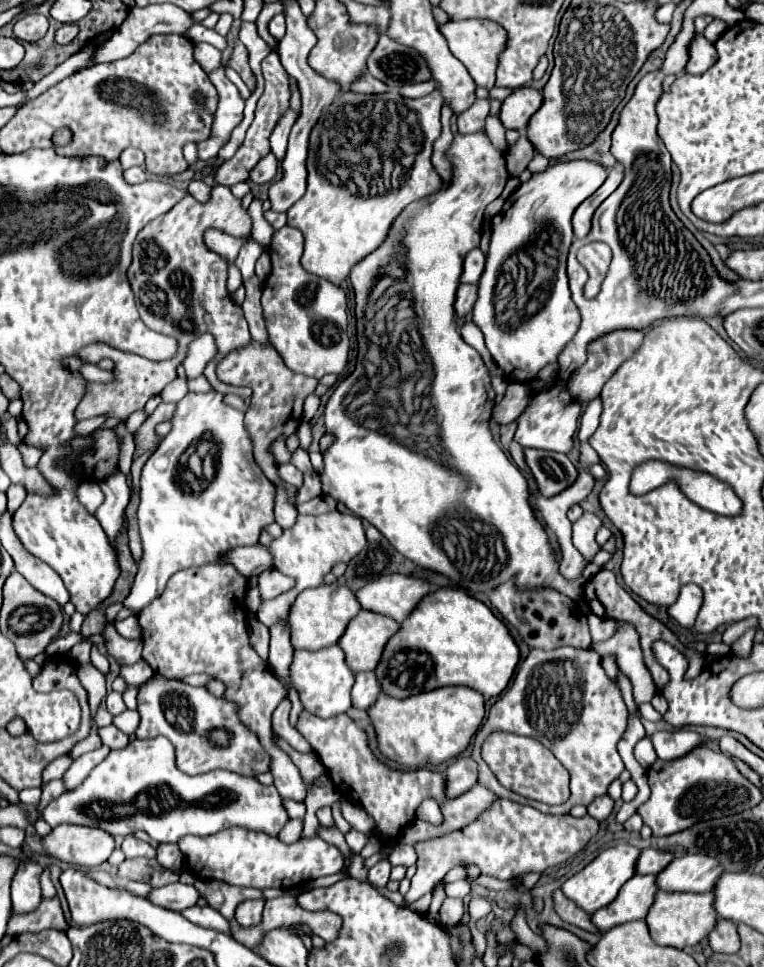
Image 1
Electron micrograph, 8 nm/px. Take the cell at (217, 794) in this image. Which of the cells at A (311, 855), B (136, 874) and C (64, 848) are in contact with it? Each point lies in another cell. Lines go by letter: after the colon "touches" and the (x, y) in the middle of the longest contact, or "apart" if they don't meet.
A: touches (226, 828)
B: apart
C: touches (88, 826)

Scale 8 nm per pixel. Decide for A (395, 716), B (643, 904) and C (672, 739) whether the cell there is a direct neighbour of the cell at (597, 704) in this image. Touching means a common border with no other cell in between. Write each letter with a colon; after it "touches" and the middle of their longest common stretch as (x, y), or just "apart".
A: touches (477, 731)
B: apart
C: apart

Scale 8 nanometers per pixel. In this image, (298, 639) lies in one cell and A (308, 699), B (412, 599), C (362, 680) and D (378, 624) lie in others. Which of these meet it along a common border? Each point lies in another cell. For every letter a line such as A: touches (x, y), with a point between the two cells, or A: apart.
A: touches (316, 649)
B: touches (358, 599)
C: apart
D: touches (347, 625)

